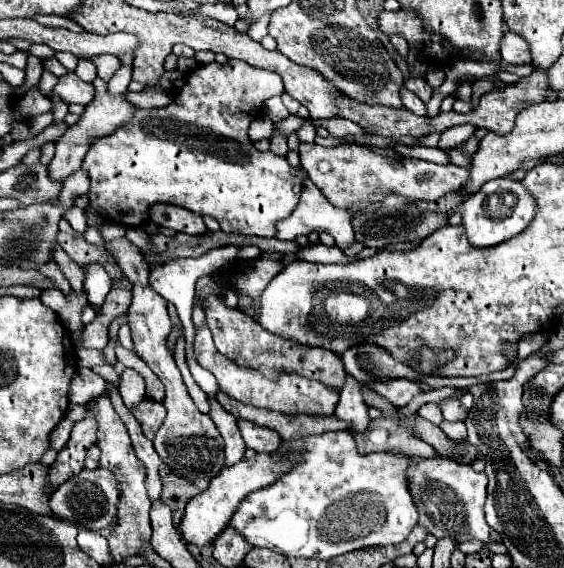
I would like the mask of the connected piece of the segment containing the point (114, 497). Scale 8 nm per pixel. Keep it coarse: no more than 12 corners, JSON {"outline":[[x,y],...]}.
{"outline":[[84,469],[52,493],[50,509],[78,529],[114,527],[118,479]]}

